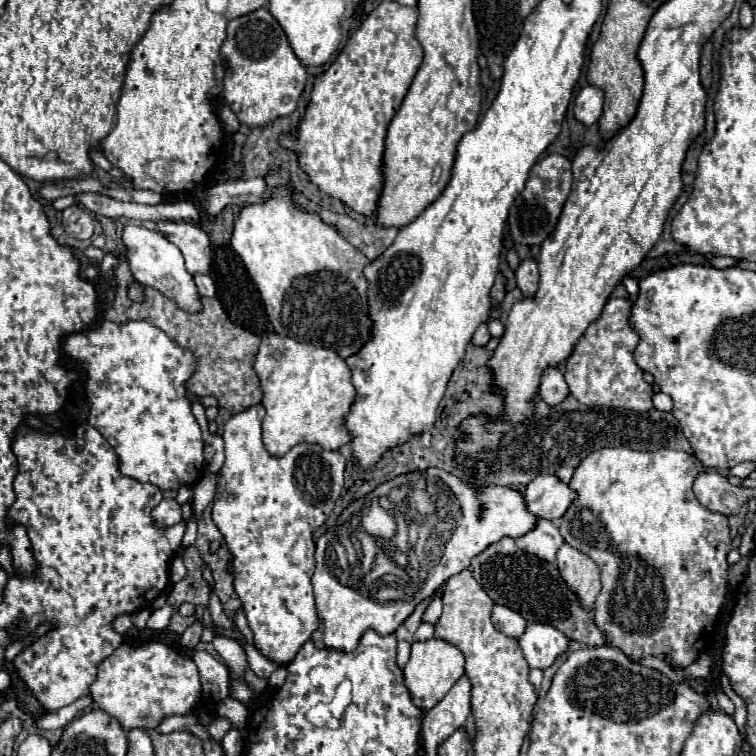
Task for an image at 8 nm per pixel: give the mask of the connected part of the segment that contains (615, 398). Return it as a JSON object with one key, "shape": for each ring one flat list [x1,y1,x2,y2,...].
{"shape":[[610,299,602,309,602,315,590,323,586,333,574,345,572,355,566,361,566,383,570,393,584,405,608,405,614,409,650,411,652,409,652,387,644,381,642,369,634,361,634,349,640,341,638,333,628,325,630,299]]}

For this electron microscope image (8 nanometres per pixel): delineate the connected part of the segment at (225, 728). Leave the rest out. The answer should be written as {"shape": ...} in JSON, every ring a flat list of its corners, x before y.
{"shape":[[221,716,214,718,208,727,210,735,212,735,216,741,222,741,223,737,231,729,232,725,229,720]]}

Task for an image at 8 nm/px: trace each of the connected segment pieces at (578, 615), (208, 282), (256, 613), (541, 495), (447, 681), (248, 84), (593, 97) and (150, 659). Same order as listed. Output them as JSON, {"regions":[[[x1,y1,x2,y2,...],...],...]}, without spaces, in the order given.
{"regions":[[[504,537,492,543,472,559,470,567,472,567,474,579,480,583,480,587,494,603,500,603,518,611,528,623,552,625,560,629,568,639,574,639,588,647,608,645,608,637,594,623,592,611,586,611,580,605,576,593,558,575,558,569,546,569,550,567,550,563,524,553,514,545,514,539]],[[192,275,194,277,194,285,198,289,200,295,206,295,206,297,214,297,214,281,210,279,210,275]],[[258,403,258,405,252,405,236,415,232,415,232,419,226,421,224,425,224,431,222,431,222,439,224,439,224,453,226,453,226,461,218,473,218,481,216,481,216,495,214,495,214,503,212,503,212,521,214,525,220,529,220,533,224,535,226,539,226,545,228,545,228,551,230,551,230,561,228,561,228,571,234,575,234,591,236,595,240,597,242,601,242,609,246,613,246,619,248,619,248,625,254,633,254,645,256,649,268,659,272,661,274,665,288,665,294,661,298,649,312,639,312,633,318,629,318,615,316,615,316,607,314,607,314,593,312,593,312,573,314,573,314,531,324,525,324,521,328,519,328,515,332,513,334,509,334,503,338,501,340,497,340,491,342,491,342,485,344,485,344,465,346,465,346,459,340,451,326,451,322,449,320,445,310,445,310,443,300,443,300,445,294,445,286,455,282,457,274,457,266,451,264,443,262,443,262,429,260,429,260,423,262,423,262,417,264,417,264,405]],[[540,475,532,479,524,489,526,509,532,515,550,521,564,515,572,497,574,497,572,489,566,483,558,481,554,475]],[[428,639,428,641,414,641,410,659,404,667,404,683,412,695,412,701,428,711,434,705,438,705,444,695,450,691,450,687,464,675,464,655,460,649,444,639]],[[262,7,232,19,220,53,228,65,222,95,242,125,250,129,262,127,296,109,306,83,306,67,294,55,286,33,268,9]],[[588,85,578,93,578,97,574,101,574,117,580,123,584,123,586,127,590,127,600,119,602,105,604,105,602,89]],[[124,641,110,657,106,657,98,667,98,677,90,687,94,703,120,721,122,729,128,733,134,727,148,729,156,737,154,729,166,715,184,715,197,705,202,692,199,672,194,661,180,655,178,649,160,643,130,643]]]}

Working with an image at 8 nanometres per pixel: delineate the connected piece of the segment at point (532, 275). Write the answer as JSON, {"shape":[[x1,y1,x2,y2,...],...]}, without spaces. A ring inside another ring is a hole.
{"shape":[[524,261,520,263,516,271,516,285,522,291,524,297,534,297,538,291,538,265,536,261]]}

